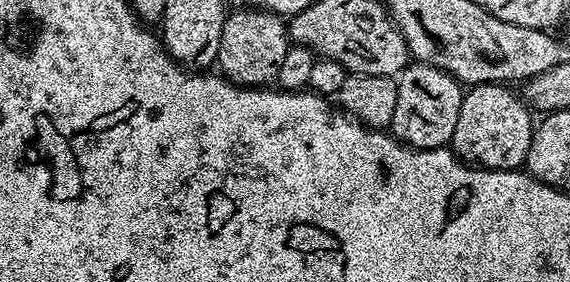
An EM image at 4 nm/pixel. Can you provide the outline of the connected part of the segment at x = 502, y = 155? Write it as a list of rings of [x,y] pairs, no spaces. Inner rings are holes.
[[[478,83],[470,86],[461,96],[459,121],[455,124],[455,133],[451,150],[462,163],[486,167],[492,171],[516,171],[527,157],[527,149],[531,149],[531,137],[535,126],[534,116],[520,94],[513,92],[512,86],[504,83]]]

